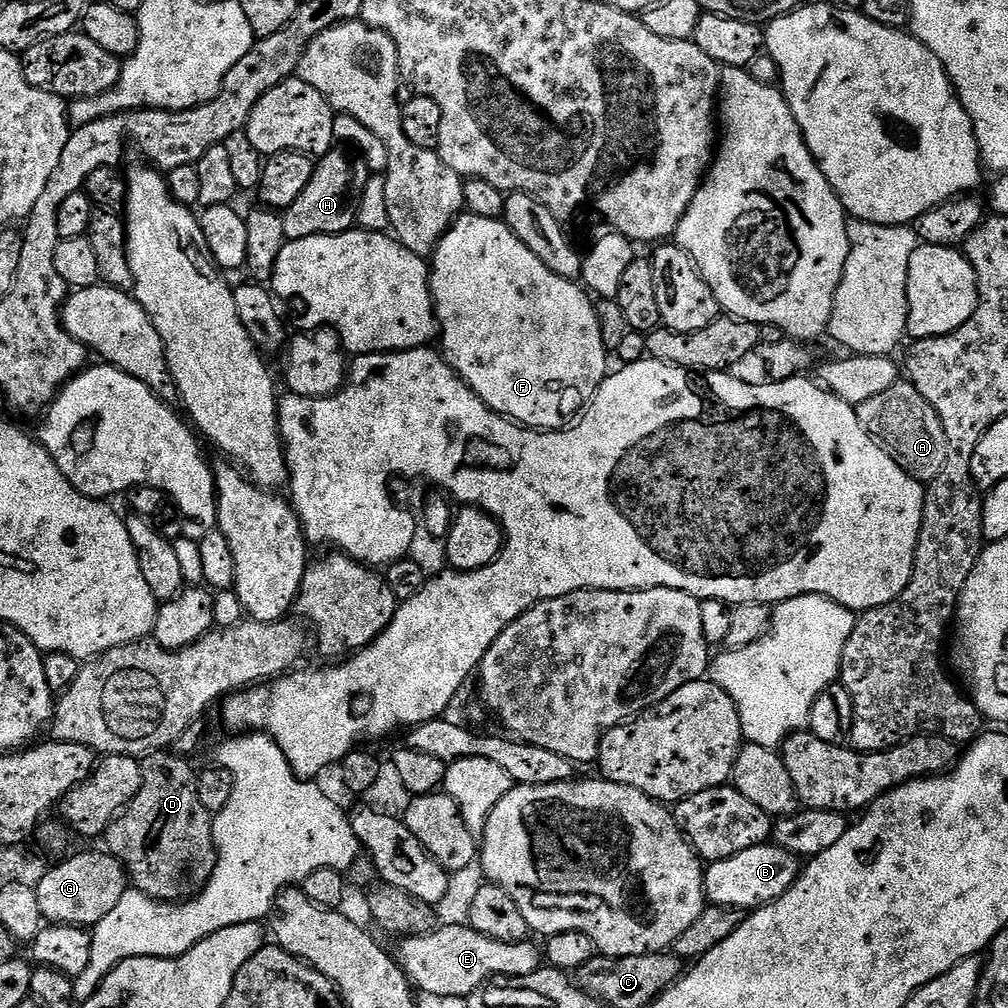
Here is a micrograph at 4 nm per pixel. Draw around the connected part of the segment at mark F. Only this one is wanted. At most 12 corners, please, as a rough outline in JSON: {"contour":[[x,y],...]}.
{"contour":[[503,219],[430,257],[444,359],[563,429],[609,375],[593,297]]}

